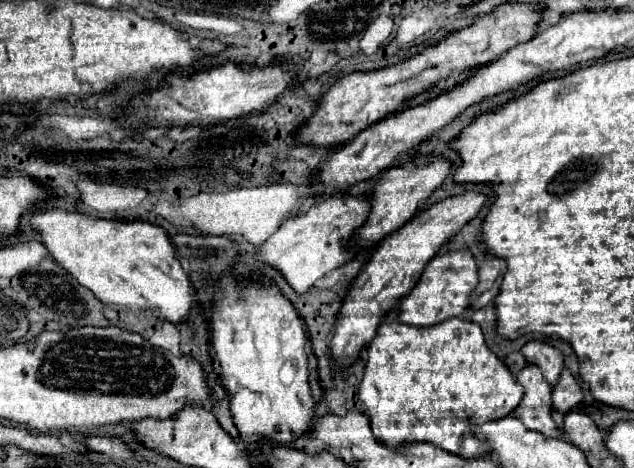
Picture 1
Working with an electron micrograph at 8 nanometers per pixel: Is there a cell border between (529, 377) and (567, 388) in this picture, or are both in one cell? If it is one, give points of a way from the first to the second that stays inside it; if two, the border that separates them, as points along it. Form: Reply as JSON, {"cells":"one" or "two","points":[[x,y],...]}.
{"cells":"two","points":[[554,387],[552,393],[552,417],[553,420],[558,425],[561,426]]}

